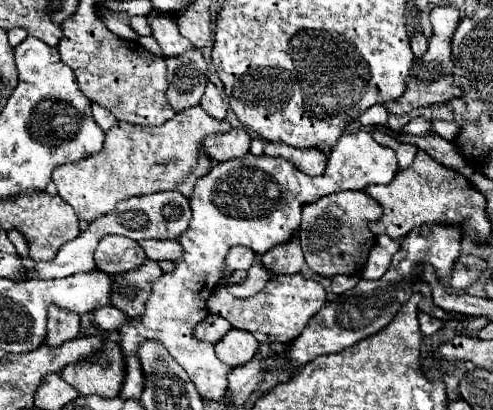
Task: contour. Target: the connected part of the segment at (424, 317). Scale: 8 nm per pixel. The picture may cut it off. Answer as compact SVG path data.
M425 312L419 314L419 324L421 324L423 336L431 336L431 334L435 334L437 330L443 328L443 320L437 320L437 318L433 318L433 316L425 314Z

